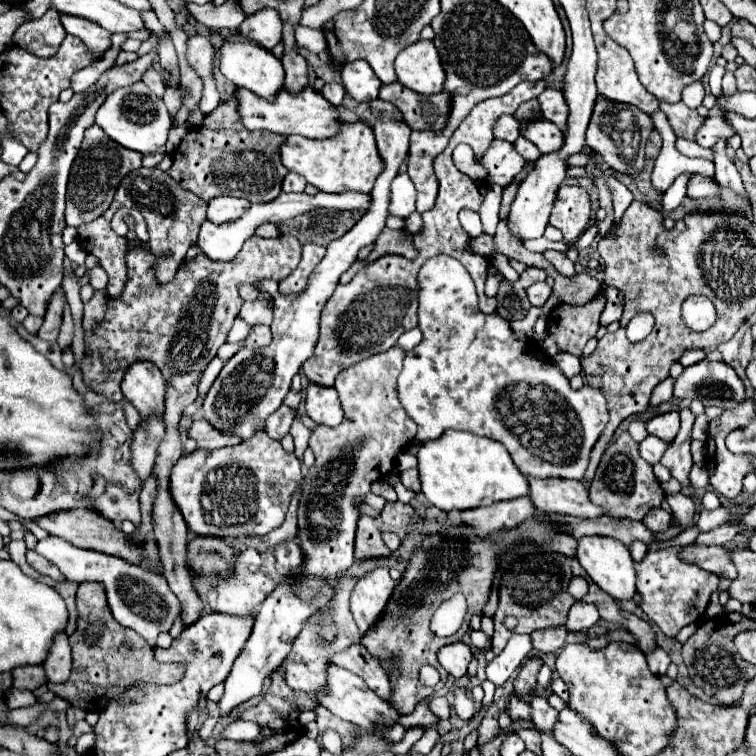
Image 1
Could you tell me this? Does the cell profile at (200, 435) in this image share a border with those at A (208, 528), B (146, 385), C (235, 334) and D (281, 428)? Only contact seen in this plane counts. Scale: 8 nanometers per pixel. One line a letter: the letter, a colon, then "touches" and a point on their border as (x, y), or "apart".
A: touches (218, 448)
B: apart
C: apart
D: apart

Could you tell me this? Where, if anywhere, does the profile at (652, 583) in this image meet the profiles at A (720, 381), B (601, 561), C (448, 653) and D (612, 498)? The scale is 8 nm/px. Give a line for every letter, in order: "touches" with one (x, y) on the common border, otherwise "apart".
A: apart
B: touches (635, 577)
C: apart
D: apart

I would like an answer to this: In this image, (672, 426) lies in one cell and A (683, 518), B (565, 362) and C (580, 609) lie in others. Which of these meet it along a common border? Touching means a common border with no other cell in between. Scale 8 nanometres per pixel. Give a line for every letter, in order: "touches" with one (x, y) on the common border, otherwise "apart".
A: apart
B: apart
C: apart

